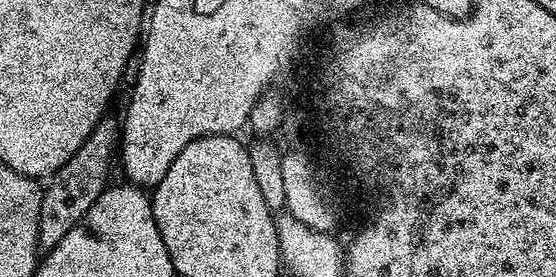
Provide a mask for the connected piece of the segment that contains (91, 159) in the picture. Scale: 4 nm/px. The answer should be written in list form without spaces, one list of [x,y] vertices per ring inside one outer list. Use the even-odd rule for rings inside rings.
[[[104,115],[96,123],[92,135],[80,143],[80,147],[56,172],[45,182],[43,202],[40,206],[39,246],[43,250],[56,247],[56,243],[72,231],[72,227],[83,224],[98,196],[108,188],[110,164],[115,164],[116,154],[120,149],[119,118]]]

